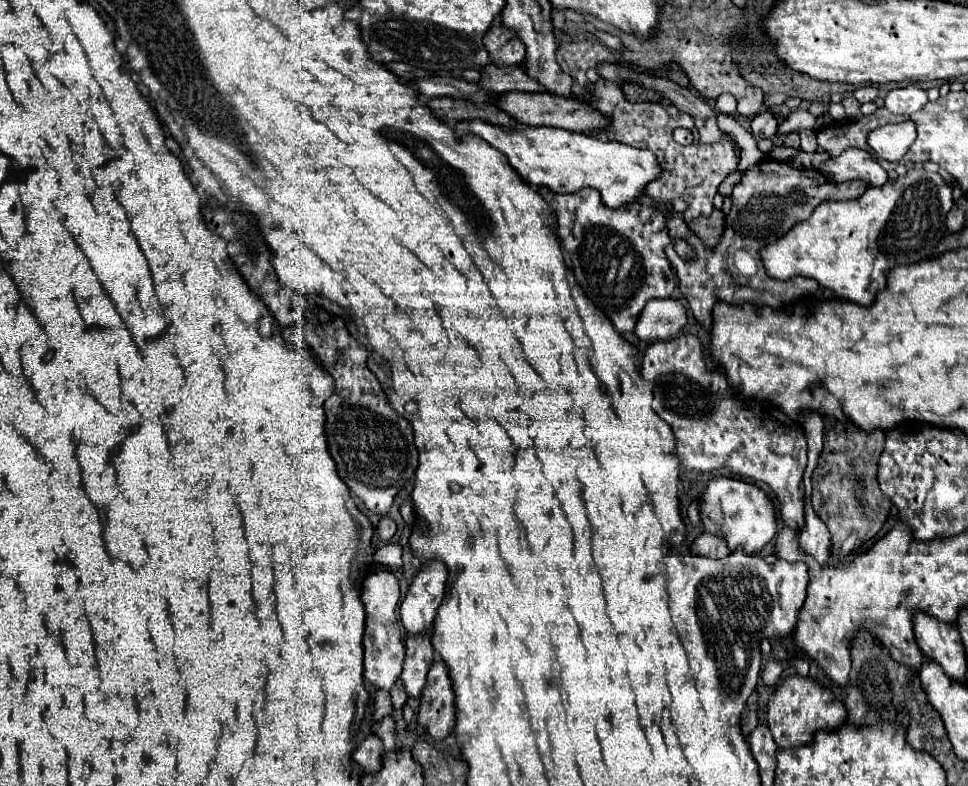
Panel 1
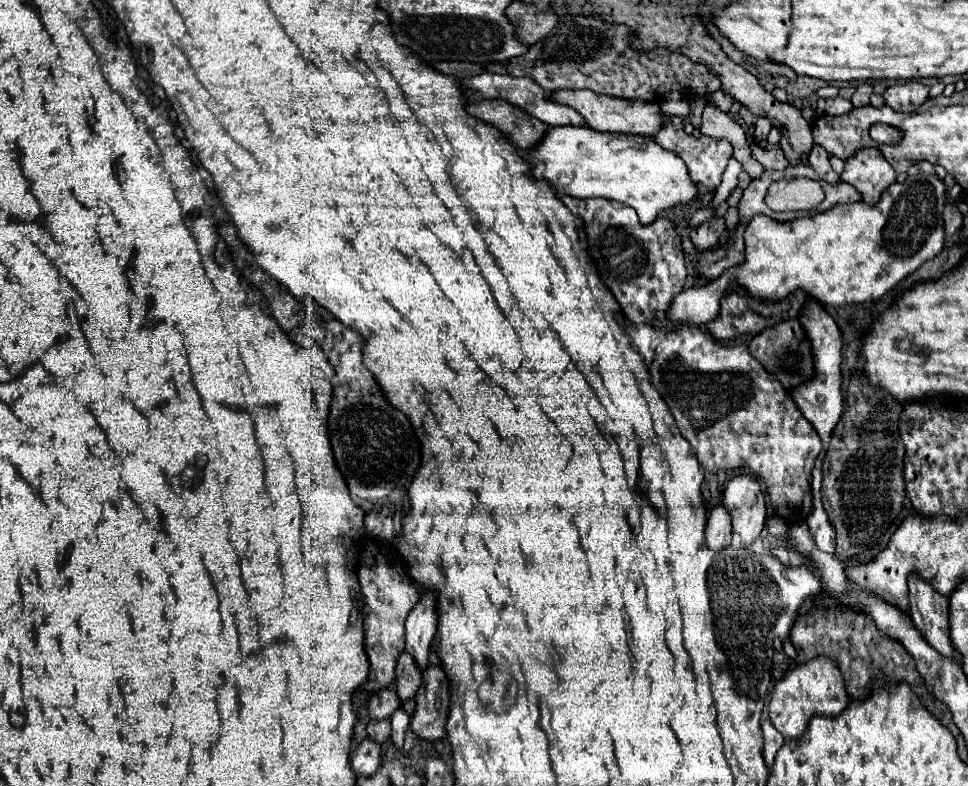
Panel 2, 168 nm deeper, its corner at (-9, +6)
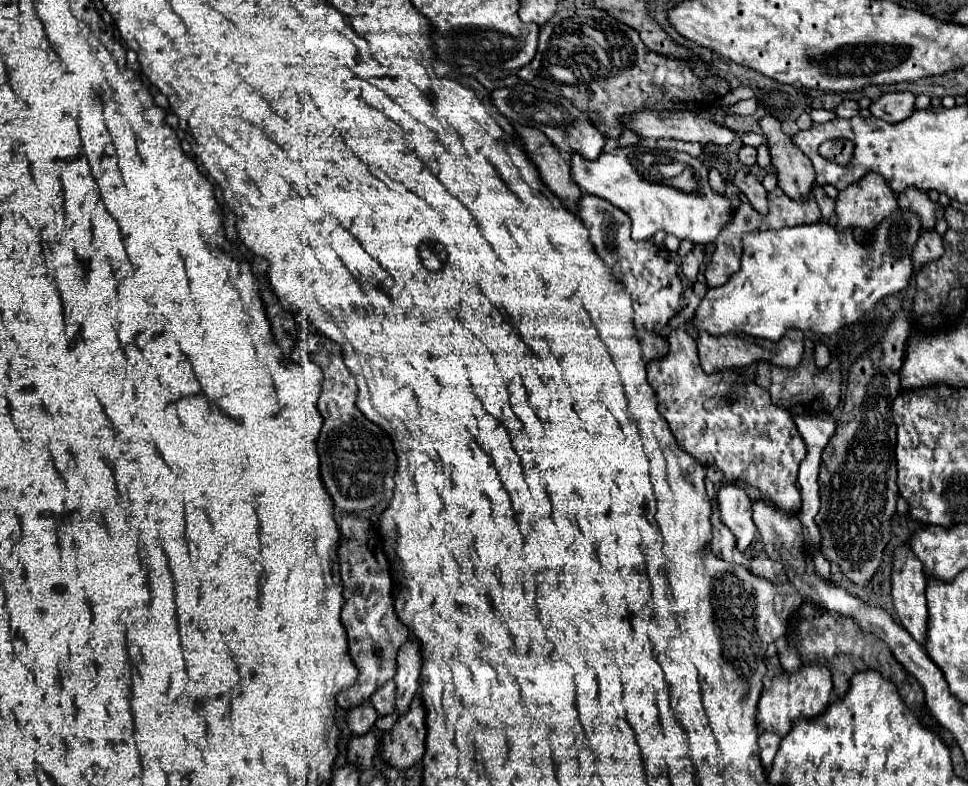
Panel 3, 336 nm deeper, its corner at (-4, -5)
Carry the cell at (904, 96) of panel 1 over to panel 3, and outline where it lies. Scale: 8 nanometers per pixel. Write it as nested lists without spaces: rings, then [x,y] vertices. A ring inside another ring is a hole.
[[[898,91],[898,93],[884,93],[878,101],[870,105],[870,113],[888,123],[900,123],[914,113],[914,99],[916,95]]]

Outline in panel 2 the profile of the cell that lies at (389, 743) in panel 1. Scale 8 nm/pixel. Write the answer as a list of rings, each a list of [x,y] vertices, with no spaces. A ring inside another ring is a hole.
[[[387,718],[387,720],[381,720],[381,722],[371,720],[371,722],[367,724],[367,734],[369,734],[369,738],[375,740],[377,744],[387,742],[389,736],[391,736],[391,720],[389,720],[389,718]]]

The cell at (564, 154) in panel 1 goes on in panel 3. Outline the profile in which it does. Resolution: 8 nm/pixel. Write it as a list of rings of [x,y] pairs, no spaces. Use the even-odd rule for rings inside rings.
[[[642,141],[638,147],[618,147],[610,153],[600,153],[600,159],[580,159],[580,155],[570,157],[572,165],[572,179],[578,183],[578,187],[590,195],[596,195],[600,199],[606,199],[620,207],[630,219],[632,219],[632,239],[642,241],[650,239],[656,231],[672,233],[680,239],[690,239],[694,243],[710,243],[718,237],[724,223],[732,219],[732,203],[714,191],[710,191],[706,183],[706,167],[700,159],[692,159],[686,153],[672,153],[672,151],[660,151],[656,147],[656,141]],[[678,161],[686,167],[692,167],[698,177],[698,189],[692,193],[684,193],[672,185],[650,181],[648,171],[658,171],[656,165]]]

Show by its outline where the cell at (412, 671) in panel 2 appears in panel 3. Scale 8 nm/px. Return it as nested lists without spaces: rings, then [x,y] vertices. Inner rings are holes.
[[[390,679],[372,695],[372,705],[380,715],[390,715],[396,711],[396,683]]]

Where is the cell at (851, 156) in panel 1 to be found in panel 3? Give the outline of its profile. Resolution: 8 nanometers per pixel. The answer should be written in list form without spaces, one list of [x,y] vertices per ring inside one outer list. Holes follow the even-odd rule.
[[[868,173],[868,175],[864,175],[864,179],[848,185],[844,191],[838,193],[838,197],[836,197],[836,217],[838,217],[836,227],[838,229],[852,227],[856,231],[856,239],[858,239],[858,235],[874,229],[876,223],[880,223],[896,207],[898,207],[898,203],[896,203],[894,191],[884,183],[884,179],[880,179],[878,173]]]

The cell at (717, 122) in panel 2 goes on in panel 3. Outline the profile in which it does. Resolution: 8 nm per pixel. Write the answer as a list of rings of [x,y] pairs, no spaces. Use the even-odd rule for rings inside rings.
[[[734,171],[732,185],[738,187],[748,197],[748,201],[754,205],[754,209],[758,209],[760,213],[768,213],[766,189],[762,187],[762,183],[752,173],[748,173],[748,171]]]

